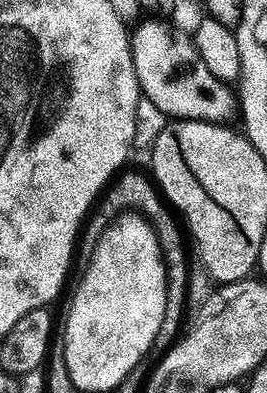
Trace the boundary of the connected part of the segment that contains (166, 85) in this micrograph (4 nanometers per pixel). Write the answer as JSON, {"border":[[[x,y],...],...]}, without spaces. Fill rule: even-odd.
{"border":[[[162,17],[144,19],[133,28],[130,37],[139,92],[144,93],[145,98],[150,99],[152,105],[156,105],[156,109],[160,109],[174,121],[199,119],[205,123],[225,124],[233,115],[235,118],[235,92],[227,84],[212,77],[212,73],[208,73],[191,36],[175,30],[172,35],[160,36],[150,47],[150,31],[162,31],[168,27],[168,23]],[[150,63],[154,66],[151,71]]]}

